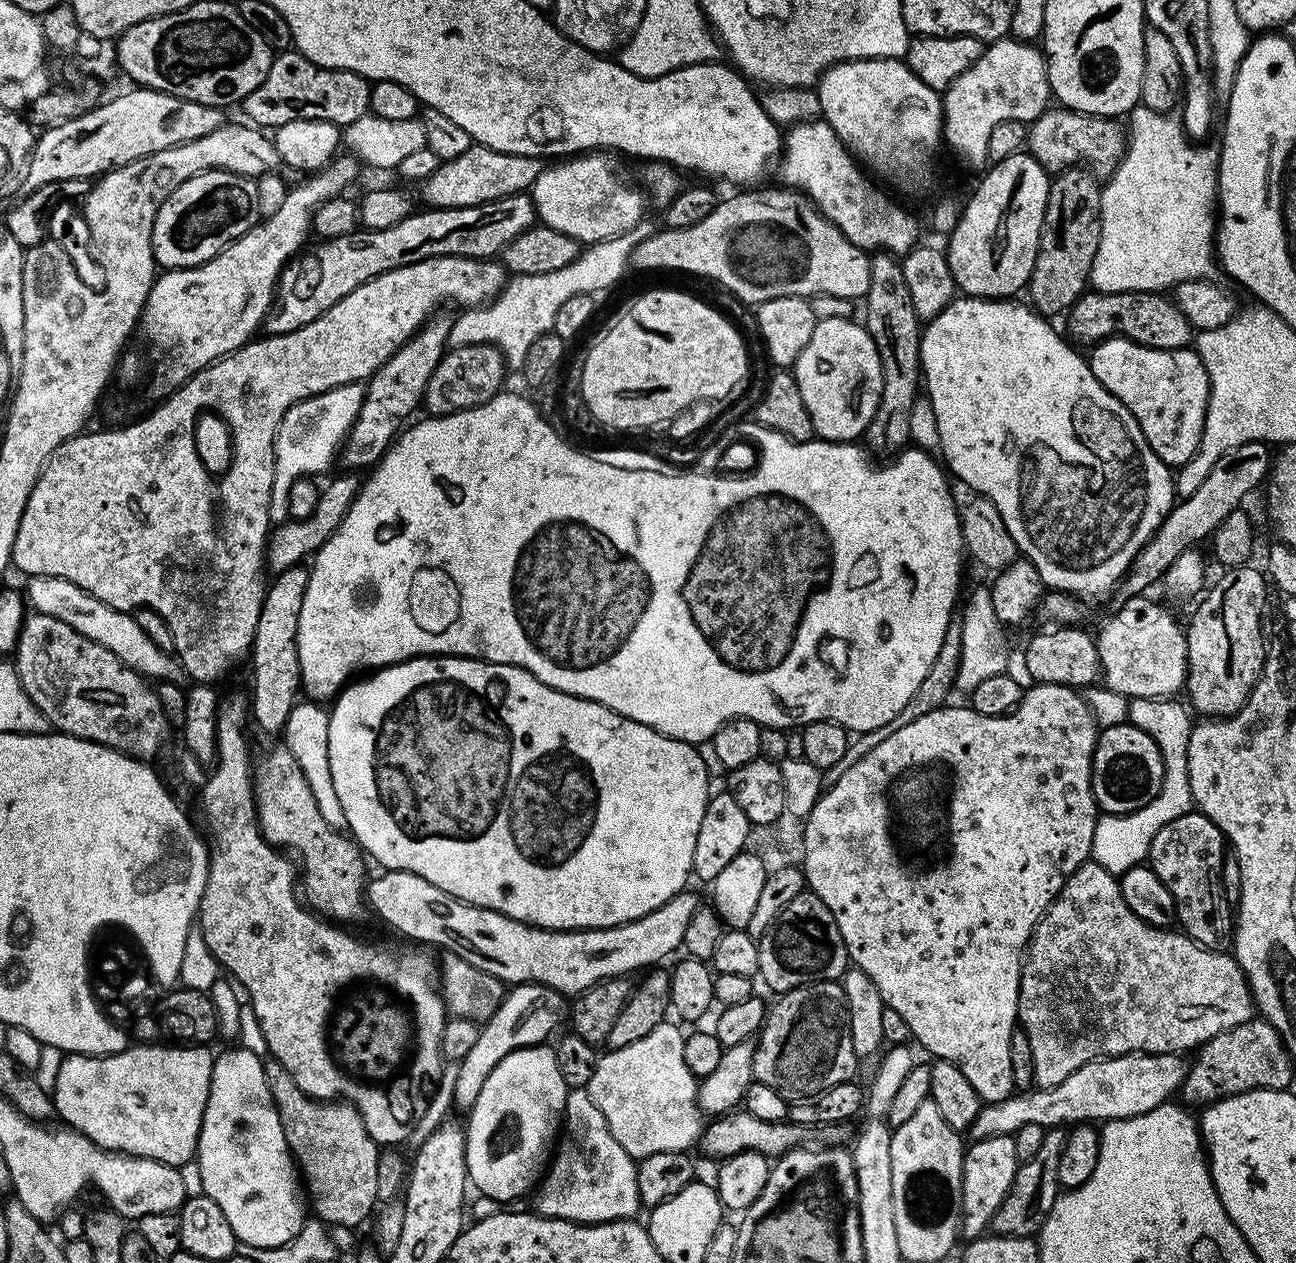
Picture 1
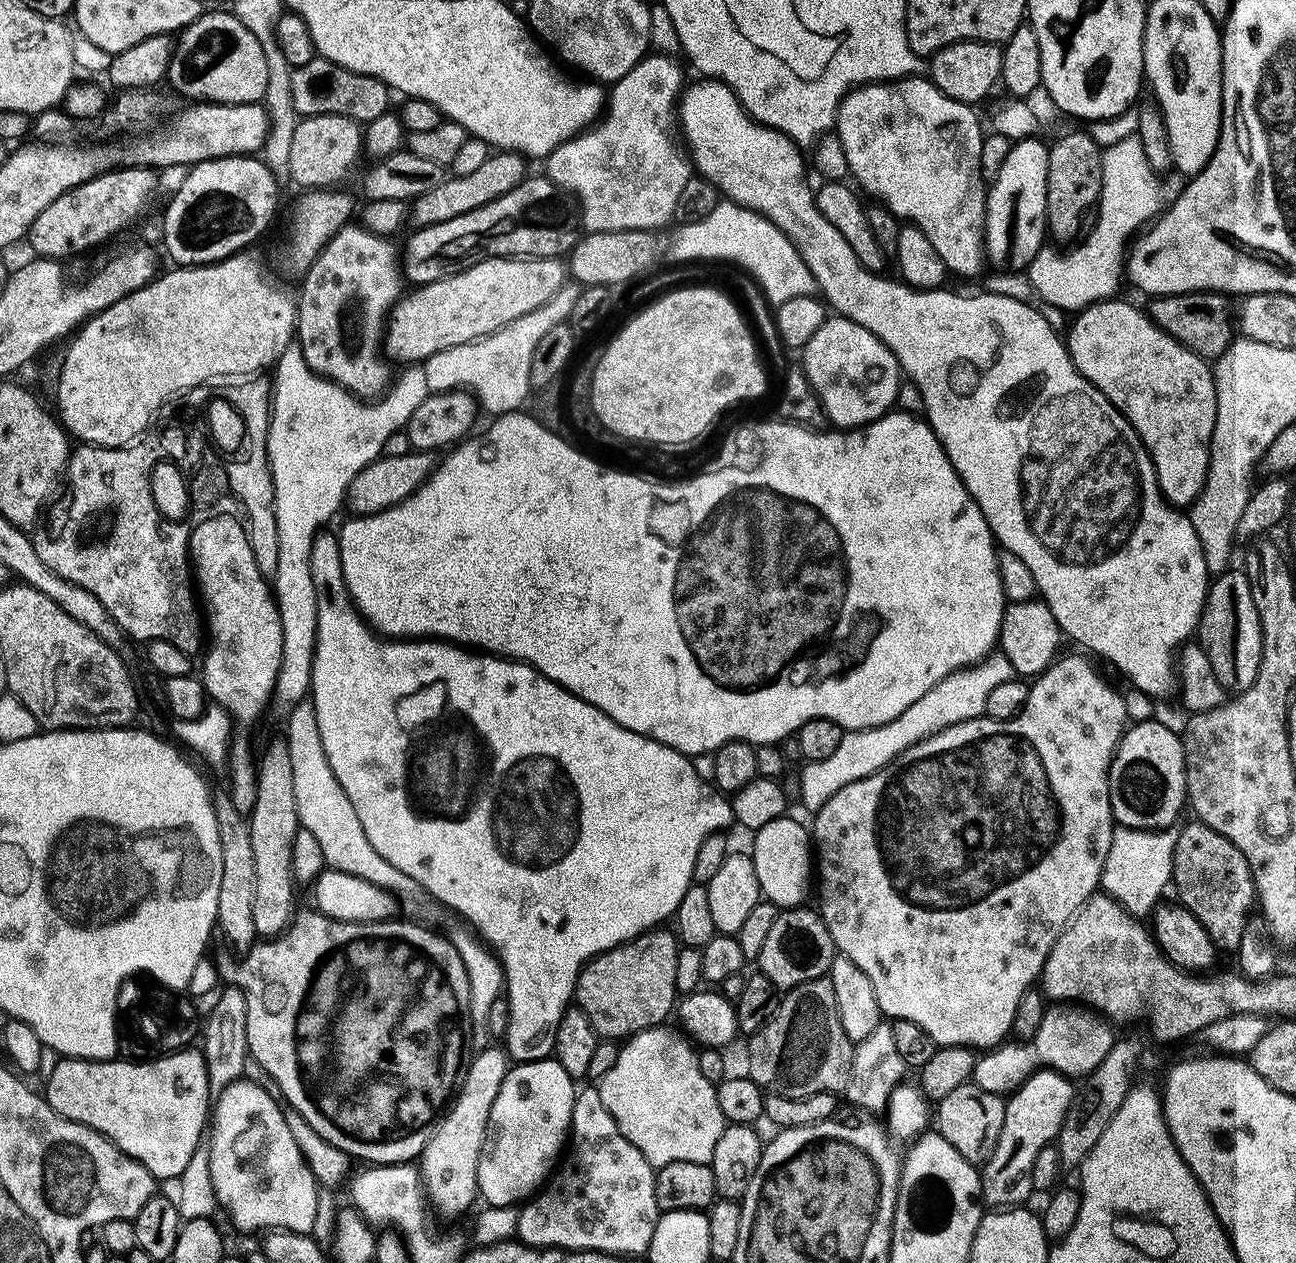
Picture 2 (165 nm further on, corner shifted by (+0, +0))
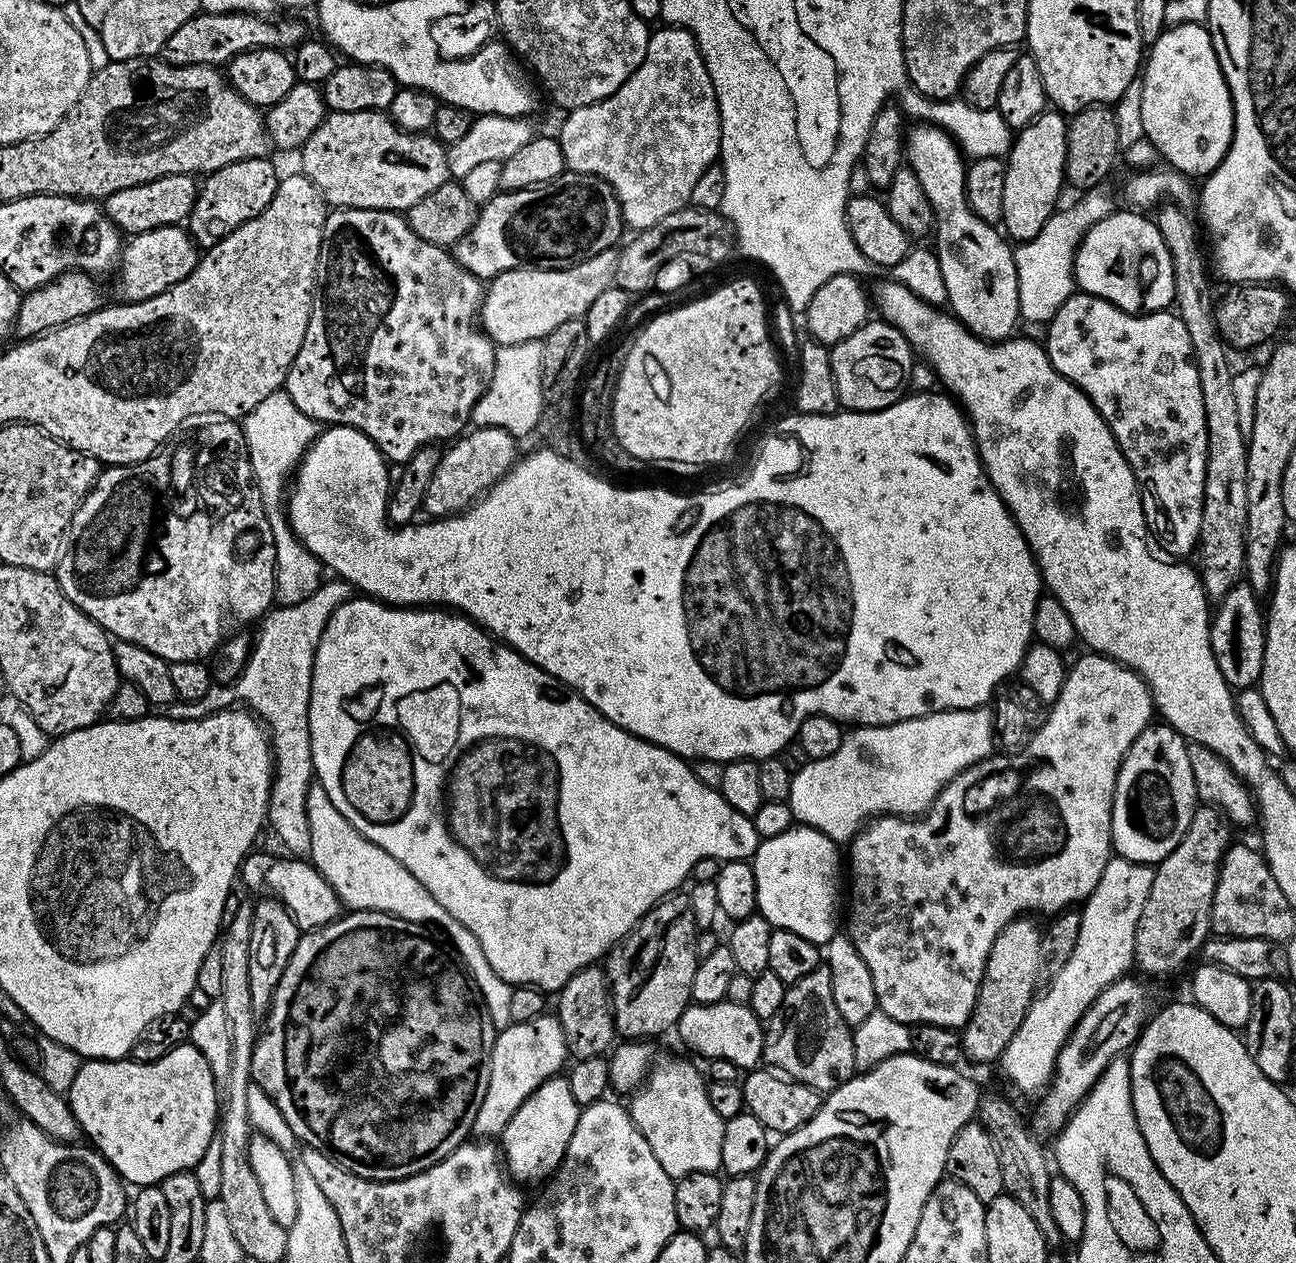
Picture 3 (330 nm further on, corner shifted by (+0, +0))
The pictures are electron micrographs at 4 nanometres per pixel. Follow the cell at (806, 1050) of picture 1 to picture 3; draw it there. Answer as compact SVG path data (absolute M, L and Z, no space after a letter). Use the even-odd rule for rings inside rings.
M821 966L789 987L786 998L782 998L782 1006L778 1006L778 1014L774 1014L774 1018L767 1021L762 1060L765 1065L779 1070L785 1077L799 1080L801 1084L815 1088L821 1094L827 1094L834 1091L841 1082L851 1080L857 1071L852 1038L853 1029L844 1021L842 1014L838 1014L838 1006L834 1006L834 990L830 990L827 967Z

